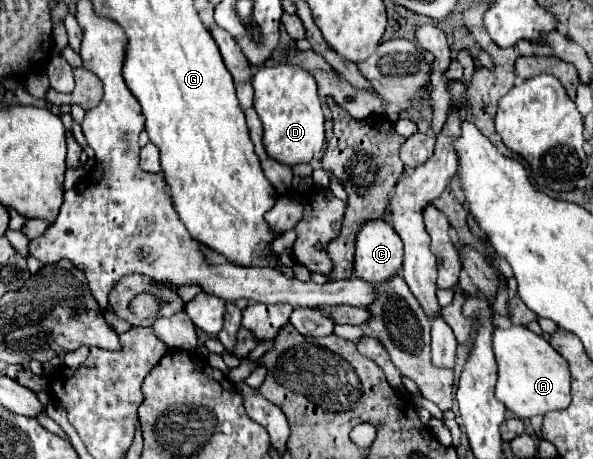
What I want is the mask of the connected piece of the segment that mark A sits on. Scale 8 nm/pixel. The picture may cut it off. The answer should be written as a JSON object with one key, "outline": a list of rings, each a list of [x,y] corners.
{"outline":[[[511,326],[505,330],[497,328],[493,334],[493,348],[499,364],[495,396],[517,418],[527,420],[539,414],[543,416],[553,410],[565,410],[571,404],[571,376],[567,360],[543,336],[533,334],[525,326]]]}

